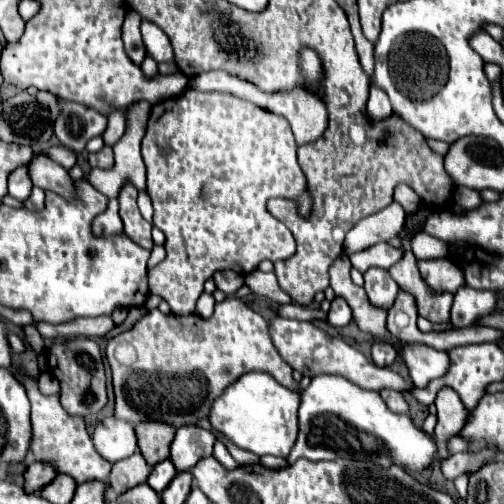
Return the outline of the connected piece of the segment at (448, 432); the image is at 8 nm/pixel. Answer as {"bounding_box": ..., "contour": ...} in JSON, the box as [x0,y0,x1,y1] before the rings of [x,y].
{"bounding_box":[434,388,470,460],"contour":[[[450,388],[440,390],[436,398],[436,408],[438,408],[438,422],[434,430],[434,440],[438,446],[438,460],[446,460],[450,458],[448,440],[460,434],[460,430],[466,426],[470,418],[470,412],[468,408],[462,406],[460,396]]]}

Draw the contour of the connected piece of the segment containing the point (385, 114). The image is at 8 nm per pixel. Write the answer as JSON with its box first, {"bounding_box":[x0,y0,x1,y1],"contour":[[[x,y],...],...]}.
{"bounding_box":[368,88,392,122],"contour":[[[370,88],[368,98],[368,118],[372,122],[382,122],[392,116],[392,108],[388,104],[388,96],[380,88]]]}

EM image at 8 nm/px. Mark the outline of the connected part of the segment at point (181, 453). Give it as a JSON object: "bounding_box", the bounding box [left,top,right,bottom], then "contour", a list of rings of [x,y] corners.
{"bounding_box":[170,426,214,472],"contour":[[[200,426],[180,428],[180,432],[176,432],[174,442],[170,446],[170,460],[176,472],[190,472],[200,458],[212,454],[212,444],[214,444],[214,436],[208,430]]]}

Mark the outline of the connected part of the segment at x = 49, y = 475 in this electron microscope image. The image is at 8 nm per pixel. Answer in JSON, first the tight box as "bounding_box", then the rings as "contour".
{"bounding_box":[24,464,56,492],"contour":[[[28,464],[26,472],[24,472],[24,490],[26,492],[38,492],[40,488],[44,488],[46,484],[50,484],[54,480],[56,472],[52,472],[52,468],[48,468],[46,464]]]}

